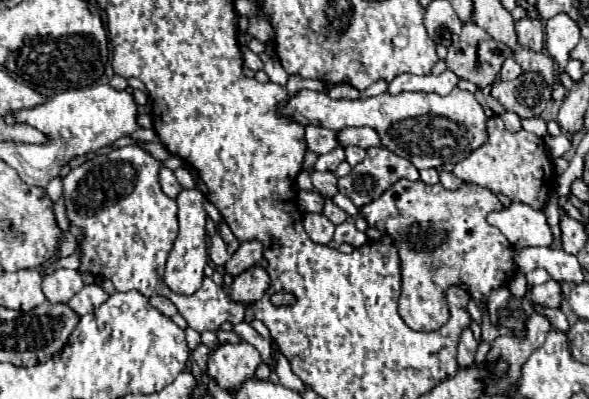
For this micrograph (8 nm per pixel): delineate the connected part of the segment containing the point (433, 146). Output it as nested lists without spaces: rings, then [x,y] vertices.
[[[459,88],[447,96],[425,92],[401,92],[393,96],[385,92],[367,100],[331,100],[327,92],[299,90],[285,104],[279,104],[279,114],[303,126],[317,126],[319,120],[323,128],[331,130],[343,130],[345,126],[371,126],[379,132],[385,148],[411,160],[419,170],[457,164],[487,140],[487,116],[481,104],[471,92]]]

